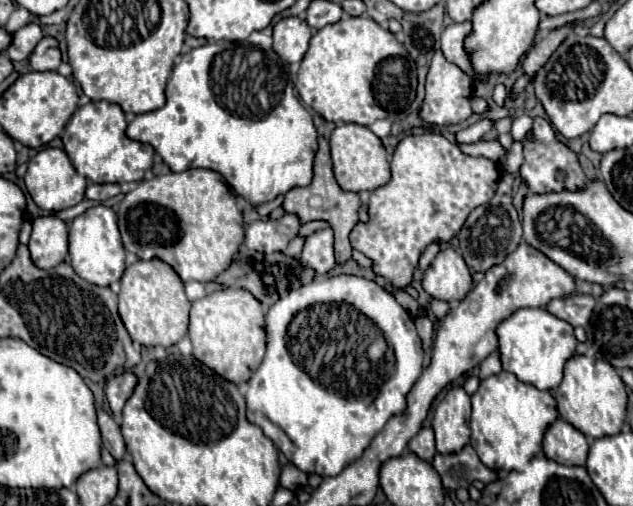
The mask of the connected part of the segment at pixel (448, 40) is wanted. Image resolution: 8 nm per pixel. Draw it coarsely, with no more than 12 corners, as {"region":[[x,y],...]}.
{"region":[[451,23],[441,37],[447,61],[455,63],[475,81],[491,79],[477,73],[465,39],[471,23]]}

